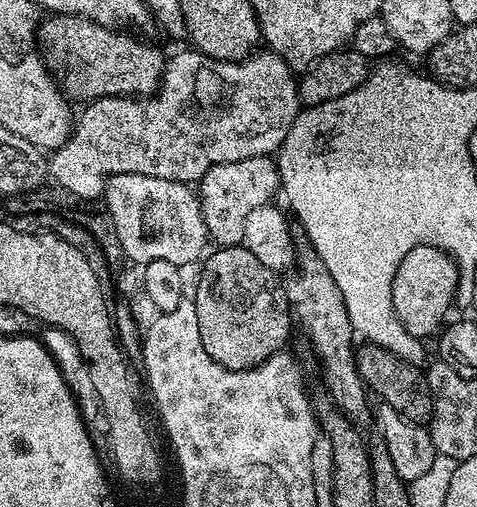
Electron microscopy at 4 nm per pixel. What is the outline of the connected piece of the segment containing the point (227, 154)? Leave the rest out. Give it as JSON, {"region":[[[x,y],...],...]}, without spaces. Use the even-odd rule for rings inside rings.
{"region":[[[193,47],[182,49],[165,58],[162,66],[162,81],[158,90],[145,99],[133,97],[101,97],[98,101],[91,101],[85,106],[82,114],[77,114],[76,124],[73,126],[70,138],[53,150],[48,157],[48,173],[54,176],[53,184],[63,189],[71,198],[73,197],[98,197],[101,198],[106,191],[106,178],[115,177],[121,173],[135,173],[136,175],[152,175],[156,179],[172,179],[173,181],[185,181],[197,183],[202,176],[212,167],[220,163],[236,163],[240,159],[252,159],[253,157],[268,157],[277,154],[278,148],[284,143],[292,123],[296,123],[298,114],[303,108],[302,100],[298,98],[299,78],[295,70],[282,57],[269,51],[258,51],[253,55],[245,57],[242,61],[221,61],[204,55],[200,50]]]}

